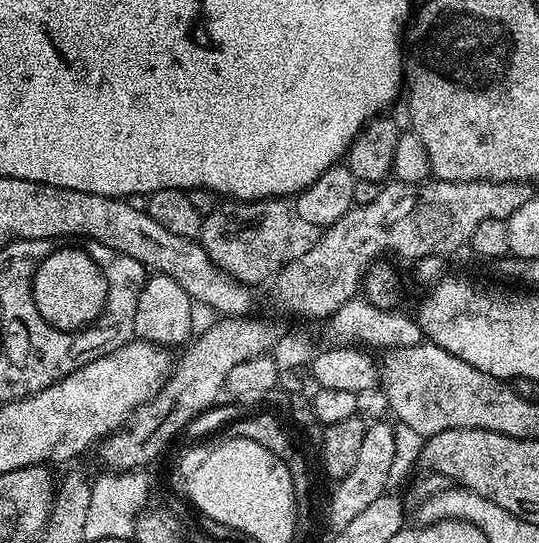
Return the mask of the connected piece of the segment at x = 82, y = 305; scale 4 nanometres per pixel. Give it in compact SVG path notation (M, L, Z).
M60 246L38 264L33 276L31 296L37 312L49 325L65 332L73 332L99 316L107 300L107 283L102 271L85 249Z

